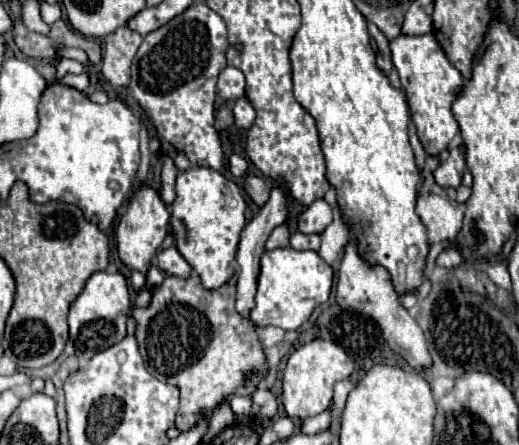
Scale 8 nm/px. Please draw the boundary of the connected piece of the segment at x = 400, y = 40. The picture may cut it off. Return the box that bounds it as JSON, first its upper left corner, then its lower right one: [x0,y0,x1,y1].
[391,33,463,155]

